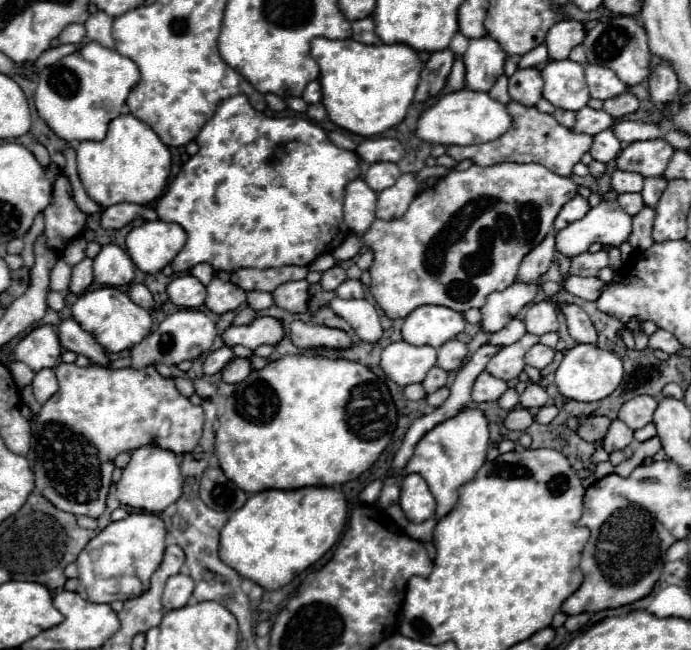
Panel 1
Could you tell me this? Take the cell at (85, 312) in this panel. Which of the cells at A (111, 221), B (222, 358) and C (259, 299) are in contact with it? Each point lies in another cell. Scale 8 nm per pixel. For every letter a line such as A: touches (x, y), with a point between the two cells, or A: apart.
A: apart
B: apart
C: apart

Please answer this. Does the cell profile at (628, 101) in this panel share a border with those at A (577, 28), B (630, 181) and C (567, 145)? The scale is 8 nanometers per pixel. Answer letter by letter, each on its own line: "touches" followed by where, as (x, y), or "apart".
A: apart
B: apart
C: apart

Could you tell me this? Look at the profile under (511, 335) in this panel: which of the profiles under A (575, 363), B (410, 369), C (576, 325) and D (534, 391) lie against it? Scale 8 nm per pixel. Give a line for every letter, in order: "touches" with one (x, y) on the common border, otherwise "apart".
A: apart
B: apart
C: apart
D: apart

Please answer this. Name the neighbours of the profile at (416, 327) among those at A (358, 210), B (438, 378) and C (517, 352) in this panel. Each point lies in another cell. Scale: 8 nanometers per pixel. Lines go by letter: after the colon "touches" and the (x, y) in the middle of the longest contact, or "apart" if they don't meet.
A: apart
B: apart
C: apart

